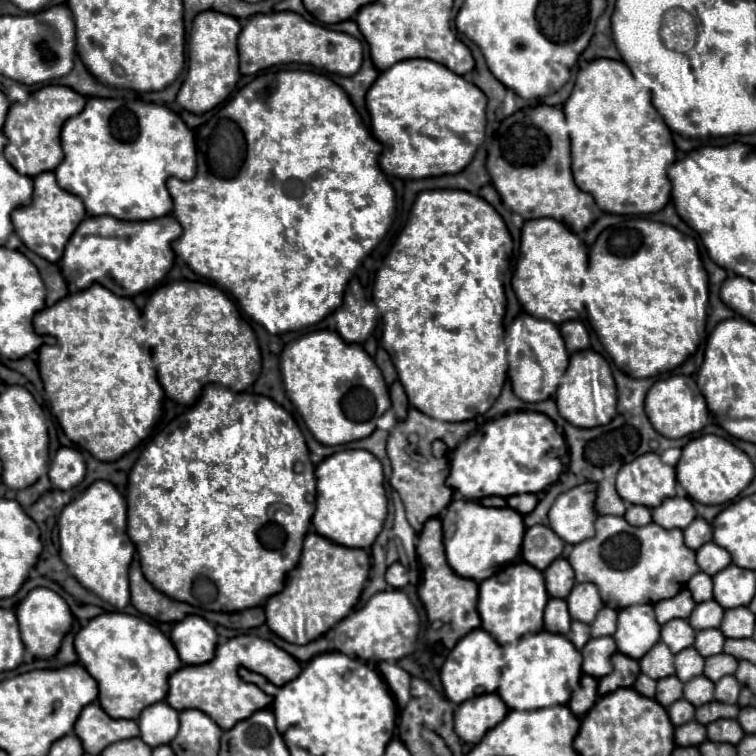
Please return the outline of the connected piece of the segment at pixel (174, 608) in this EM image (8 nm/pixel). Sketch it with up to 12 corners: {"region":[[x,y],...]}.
{"region":[[135,559],[129,569],[133,607],[159,623],[207,611],[153,589]]}

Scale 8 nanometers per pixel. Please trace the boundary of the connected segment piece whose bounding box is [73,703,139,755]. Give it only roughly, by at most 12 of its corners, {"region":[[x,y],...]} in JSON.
{"region":[[97,703],[75,723],[85,753],[139,735],[131,719],[111,719]]}

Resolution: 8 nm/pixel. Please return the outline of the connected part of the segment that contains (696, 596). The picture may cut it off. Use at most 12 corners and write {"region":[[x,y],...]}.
{"region":[[707,573],[693,575],[687,583],[695,603],[713,597]]}

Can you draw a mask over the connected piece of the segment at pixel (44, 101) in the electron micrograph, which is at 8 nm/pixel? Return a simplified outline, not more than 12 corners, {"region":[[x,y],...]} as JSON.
{"region":[[45,85],[13,103],[5,157],[21,175],[63,161],[61,127],[87,97]]}

